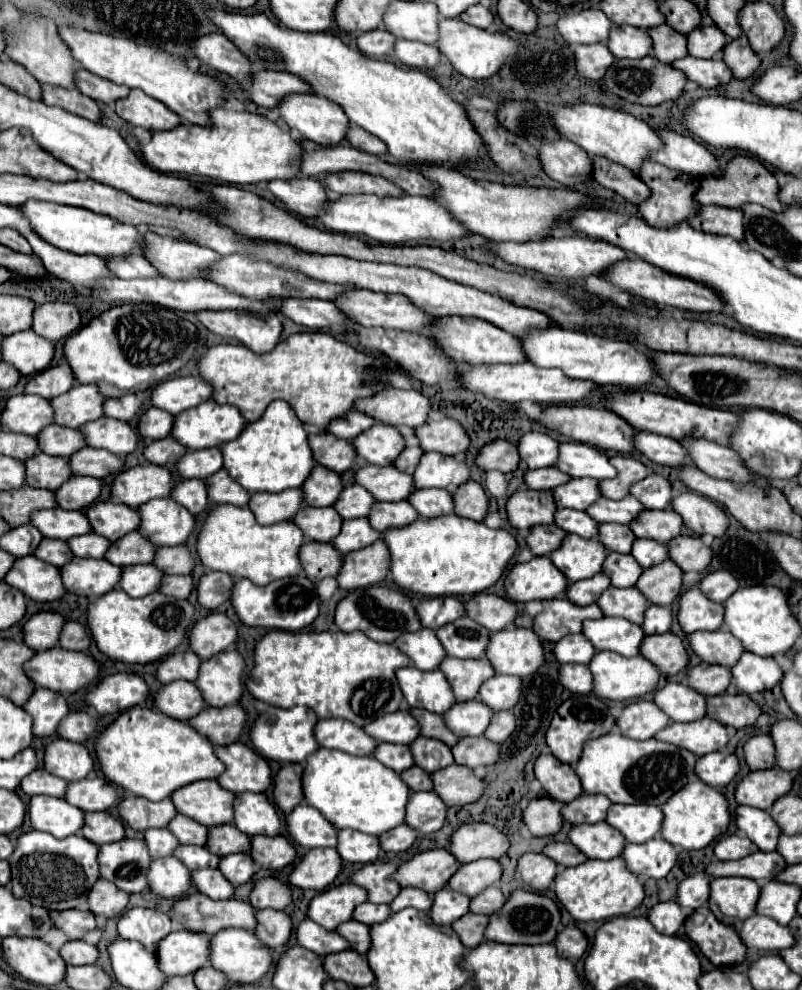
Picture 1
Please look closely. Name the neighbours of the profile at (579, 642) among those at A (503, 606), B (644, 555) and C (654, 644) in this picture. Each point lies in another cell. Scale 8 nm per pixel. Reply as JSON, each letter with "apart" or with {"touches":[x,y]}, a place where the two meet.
{"A":"apart","B":"apart","C":"apart"}

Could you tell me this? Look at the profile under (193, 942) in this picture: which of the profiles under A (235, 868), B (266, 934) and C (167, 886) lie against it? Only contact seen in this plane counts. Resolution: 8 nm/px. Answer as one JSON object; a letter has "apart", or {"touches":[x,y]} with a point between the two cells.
{"A":"apart","B":"apart","C":"apart"}

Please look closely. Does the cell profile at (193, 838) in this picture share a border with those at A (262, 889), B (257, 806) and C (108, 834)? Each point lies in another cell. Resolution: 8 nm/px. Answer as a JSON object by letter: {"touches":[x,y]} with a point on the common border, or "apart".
{"A":"apart","B":"apart","C":"apart"}

